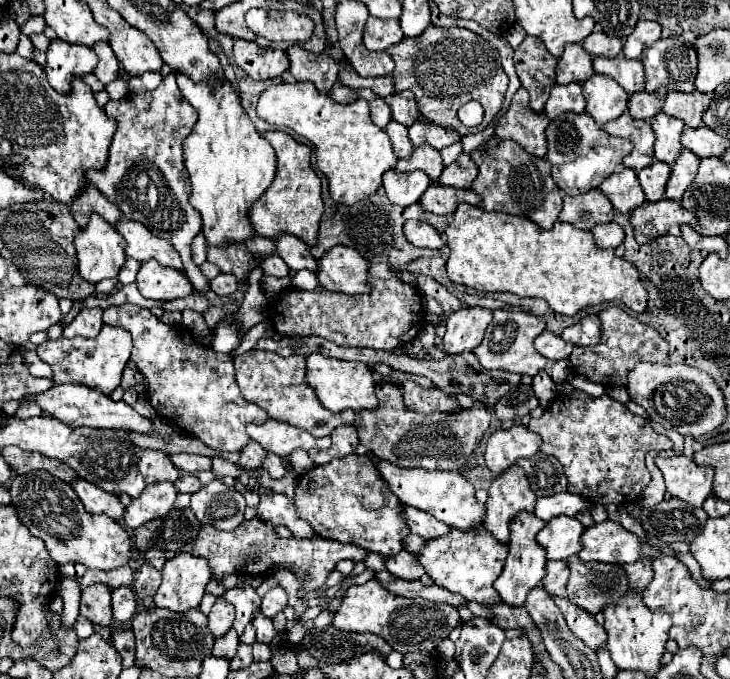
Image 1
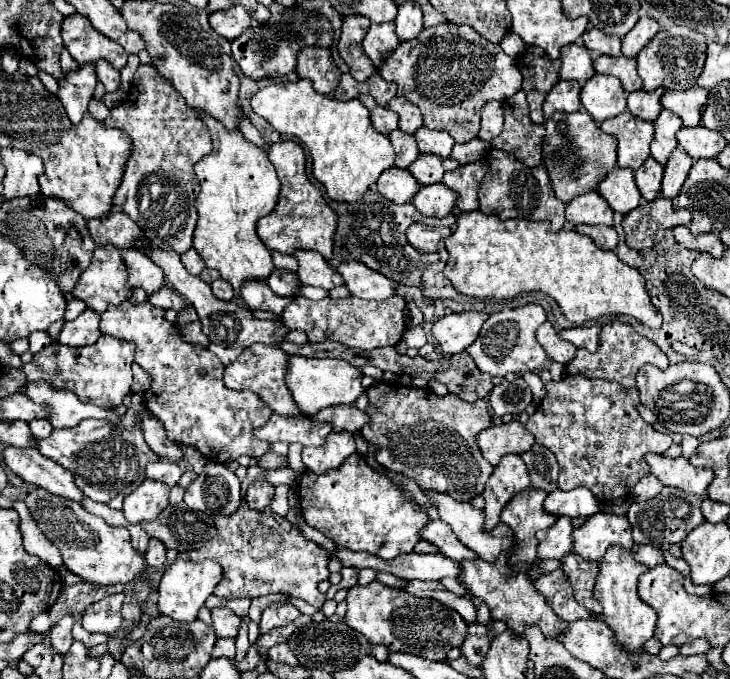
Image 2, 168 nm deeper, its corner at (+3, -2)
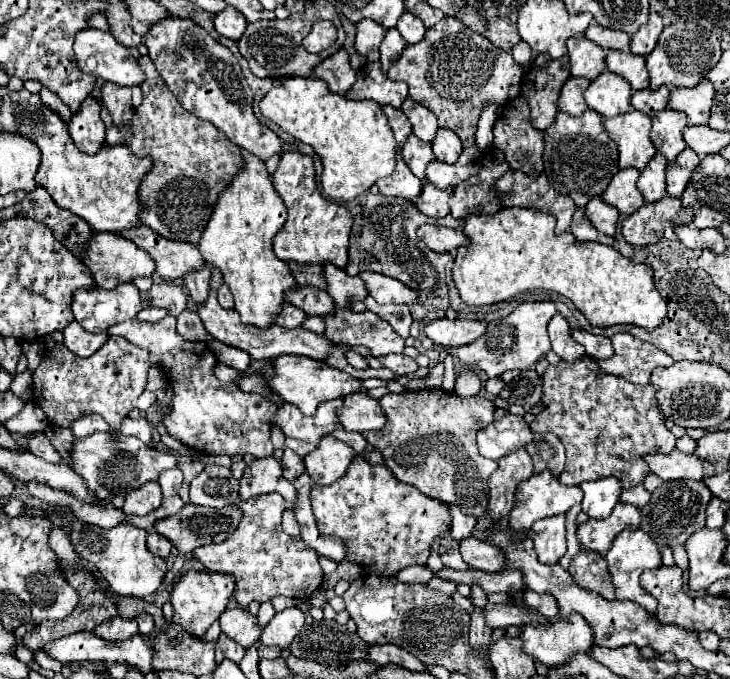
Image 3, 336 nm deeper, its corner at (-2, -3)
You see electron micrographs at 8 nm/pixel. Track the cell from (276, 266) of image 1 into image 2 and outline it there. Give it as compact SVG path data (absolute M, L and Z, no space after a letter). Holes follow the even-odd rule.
M280 269L272 271L272 275L268 275L266 285L276 295L296 295L296 289L300 287L298 279L296 279L296 273L292 273L292 271L280 271Z

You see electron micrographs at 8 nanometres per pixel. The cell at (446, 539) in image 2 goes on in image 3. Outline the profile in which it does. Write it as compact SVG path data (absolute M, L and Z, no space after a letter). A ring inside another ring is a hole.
M475 538L461 542L461 556L471 568L485 572L501 572L501 564L505 564L505 556L493 544L481 544Z

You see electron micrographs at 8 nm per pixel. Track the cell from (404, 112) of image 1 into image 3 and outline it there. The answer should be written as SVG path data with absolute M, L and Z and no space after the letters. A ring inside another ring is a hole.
M407 98L407 100L403 102L401 110L403 110L403 114L409 118L409 122L411 122L411 126L413 126L413 134L415 134L419 140L423 140L423 142L431 142L433 136L435 136L435 132L437 132L437 128L439 128L435 114L433 114L431 110L427 110L425 106L417 104L417 102L411 100L411 98Z

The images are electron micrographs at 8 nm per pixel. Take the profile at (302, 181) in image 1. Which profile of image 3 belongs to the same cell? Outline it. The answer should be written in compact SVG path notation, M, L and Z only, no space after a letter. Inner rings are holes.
M283 152L279 166L273 174L273 186L287 208L287 222L277 234L273 250L283 262L303 262L303 264L335 264L345 268L349 262L349 234L353 226L353 216L345 206L339 206L323 198L315 184L313 160L299 152Z

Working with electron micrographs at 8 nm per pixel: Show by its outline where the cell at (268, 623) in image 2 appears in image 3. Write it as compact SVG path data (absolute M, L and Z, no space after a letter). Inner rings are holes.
M287 608L273 616L261 634L261 644L289 648L295 634L303 626L303 612L299 608Z

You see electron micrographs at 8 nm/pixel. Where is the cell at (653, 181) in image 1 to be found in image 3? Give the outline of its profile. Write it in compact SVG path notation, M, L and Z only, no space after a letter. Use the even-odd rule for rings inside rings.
M659 152L651 158L651 162L645 166L645 170L639 176L639 190L647 202L657 202L661 200L667 190L665 190L665 170L667 170L667 160Z

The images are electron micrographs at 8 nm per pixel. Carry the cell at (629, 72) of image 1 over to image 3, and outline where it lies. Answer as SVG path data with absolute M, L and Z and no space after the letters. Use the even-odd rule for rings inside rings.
M609 50L605 62L607 70L625 76L633 90L649 88L649 74L643 56L635 56L631 52L621 52L621 50Z

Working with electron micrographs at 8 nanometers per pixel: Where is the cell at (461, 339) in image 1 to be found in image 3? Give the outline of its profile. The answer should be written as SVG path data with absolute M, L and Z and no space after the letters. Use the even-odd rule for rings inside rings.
M439 318L429 322L423 332L435 344L443 346L463 346L477 340L485 332L487 324L479 320L457 320L457 318Z

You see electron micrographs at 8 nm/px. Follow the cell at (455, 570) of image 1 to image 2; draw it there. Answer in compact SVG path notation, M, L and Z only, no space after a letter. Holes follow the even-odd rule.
M506 553L498 555L496 563L488 563L480 557L464 559L464 563L458 563L460 565L458 583L462 583L466 587L470 597L478 597L482 603L486 603L490 607L492 619L504 621L504 623L512 621L512 627L508 627L508 629L512 629L514 633L520 635L526 625L536 625L542 629L542 633L546 637L554 639L558 635L558 631L564 631L568 627L568 623L554 615L554 611L548 607L544 597L534 589L534 585L526 573L510 575L510 569L506 569L506 561L508 561Z

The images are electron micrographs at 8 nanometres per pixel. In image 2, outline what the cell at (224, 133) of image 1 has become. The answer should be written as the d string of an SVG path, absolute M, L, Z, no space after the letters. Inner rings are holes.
M200 115L200 119L210 131L214 149L194 165L194 173L200 181L194 249L206 261L206 267L218 269L220 275L232 283L234 293L238 295L246 279L264 281L274 269L270 251L256 235L256 221L274 209L280 181L266 151L250 143L240 129L228 131L222 123L216 123L216 119L208 119L208 115Z

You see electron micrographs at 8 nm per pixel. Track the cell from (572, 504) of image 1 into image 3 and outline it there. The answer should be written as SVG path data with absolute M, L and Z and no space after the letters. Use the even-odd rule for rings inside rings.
M613 476L601 478L597 482L583 482L579 484L579 488L585 492L583 502L581 502L583 512L595 520L607 518L621 496L621 484Z

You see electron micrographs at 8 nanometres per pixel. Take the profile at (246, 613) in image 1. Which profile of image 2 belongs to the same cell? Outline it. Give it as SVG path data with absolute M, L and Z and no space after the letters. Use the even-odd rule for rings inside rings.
M240 625L240 633L236 637L236 657L234 661L242 661L246 651L250 647L250 641L248 641L248 625Z

